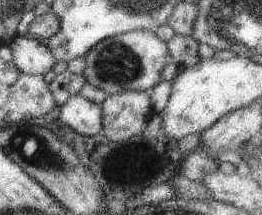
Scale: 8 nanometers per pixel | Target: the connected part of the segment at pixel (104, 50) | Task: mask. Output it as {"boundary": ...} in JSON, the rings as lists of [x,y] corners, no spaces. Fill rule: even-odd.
{"boundary":[[[132,30],[97,43],[86,55],[84,79],[93,87],[103,89],[108,96],[127,91],[150,91],[161,83],[163,69],[171,64],[167,43],[149,30]]]}

